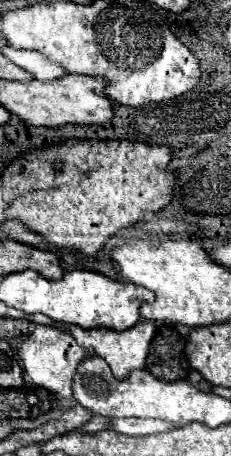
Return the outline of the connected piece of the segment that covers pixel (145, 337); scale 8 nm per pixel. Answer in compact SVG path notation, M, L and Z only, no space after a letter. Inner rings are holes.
M40 313L28 315L28 319L34 321L34 323L40 323L40 325L58 325L58 327L68 329L68 331L76 337L76 341L78 341L80 347L90 349L92 353L100 355L100 357L110 365L110 369L112 369L112 373L114 373L116 379L124 379L130 371L142 369L142 367L146 365L148 347L150 347L150 341L152 341L152 337L154 337L154 331L156 331L156 323L154 323L154 321L148 321L148 319L142 319L142 317L138 319L138 323L136 323L134 327L130 327L130 329L126 329L126 331L112 331L112 329L104 329L104 327L102 327L102 329L84 331L84 329L80 329L80 327L76 327L76 325L56 323L56 321L52 321L50 317L44 317L44 315L40 315Z

